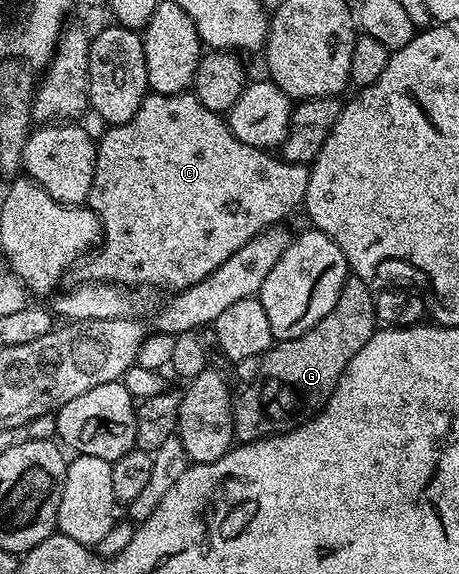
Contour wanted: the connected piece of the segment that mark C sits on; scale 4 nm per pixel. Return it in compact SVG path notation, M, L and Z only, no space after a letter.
M193 91L177 92L171 96L165 96L159 92L147 94L142 100L140 110L128 122L107 127L101 140L97 141L98 157L96 158L96 170L92 178L92 190L88 206L98 215L98 221L102 223L102 235L100 237L100 249L102 253L94 260L90 272L95 281L109 282L116 285L135 286L134 284L159 284L169 290L181 290L191 288L196 282L206 279L222 265L232 253L240 250L252 237L260 232L265 232L271 226L283 223L289 212L294 212L303 207L306 191L308 190L309 167L305 164L293 164L287 160L271 154L265 148L248 146L240 142L232 134L229 123L219 113L208 110L198 101Z

